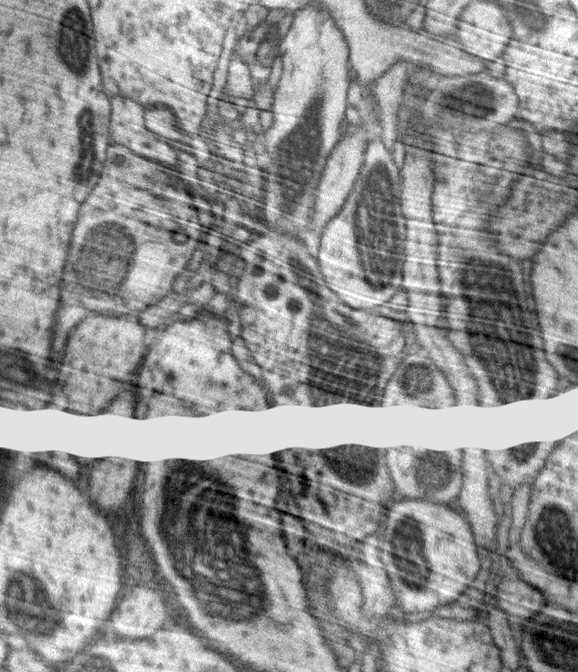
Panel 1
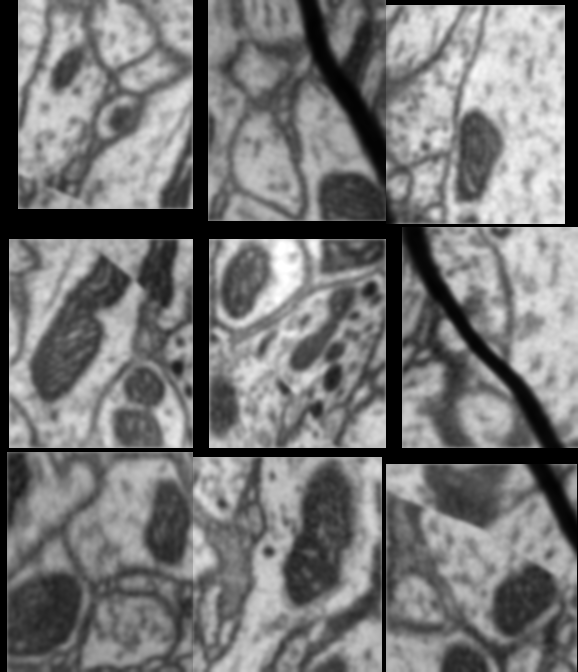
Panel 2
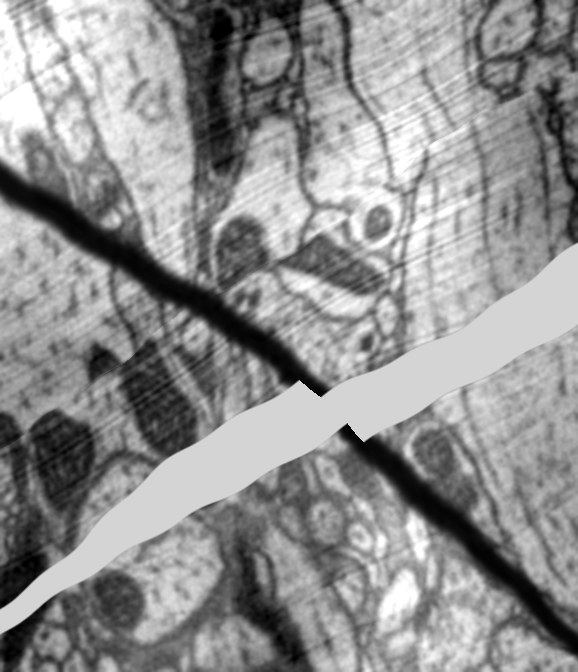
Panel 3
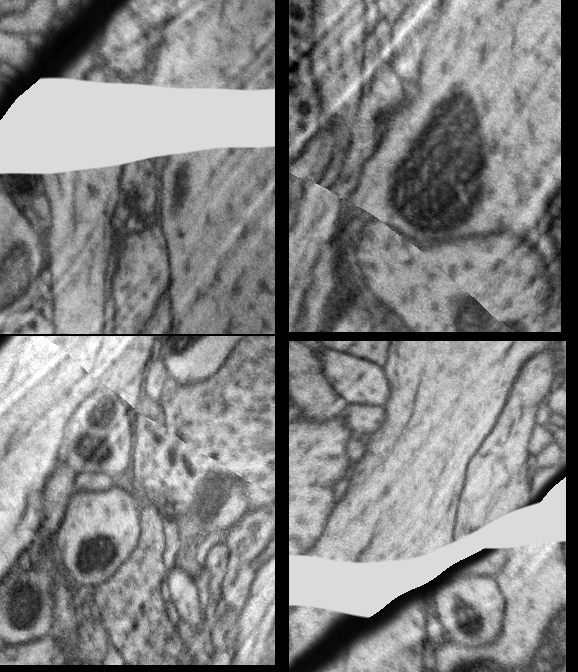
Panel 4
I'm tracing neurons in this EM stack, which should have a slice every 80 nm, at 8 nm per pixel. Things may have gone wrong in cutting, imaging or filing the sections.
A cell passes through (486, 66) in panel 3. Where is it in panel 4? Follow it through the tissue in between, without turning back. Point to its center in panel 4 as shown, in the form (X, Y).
(365, 419)

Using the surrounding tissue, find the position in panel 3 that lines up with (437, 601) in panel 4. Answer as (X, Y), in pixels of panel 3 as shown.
(398, 216)

